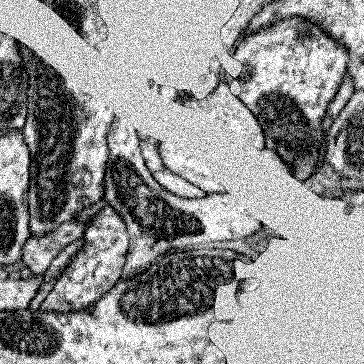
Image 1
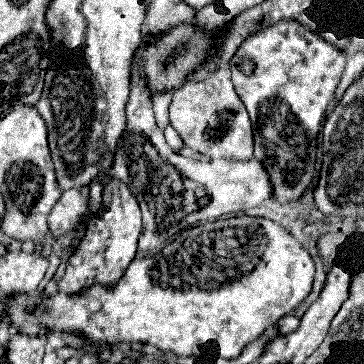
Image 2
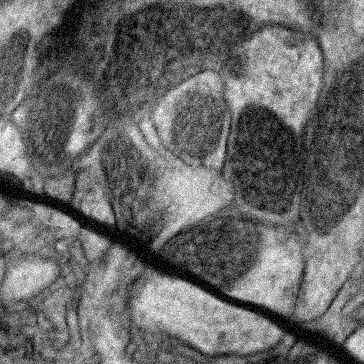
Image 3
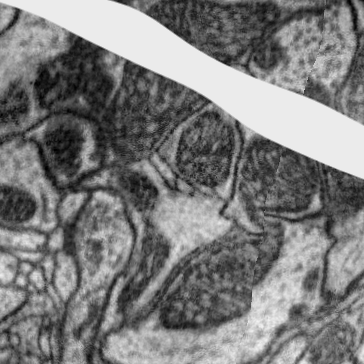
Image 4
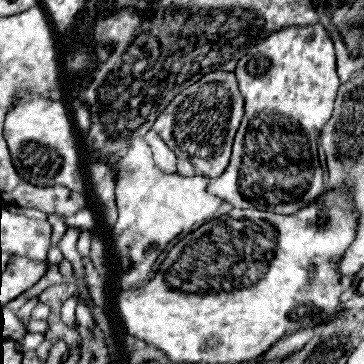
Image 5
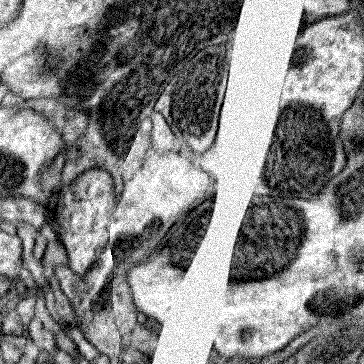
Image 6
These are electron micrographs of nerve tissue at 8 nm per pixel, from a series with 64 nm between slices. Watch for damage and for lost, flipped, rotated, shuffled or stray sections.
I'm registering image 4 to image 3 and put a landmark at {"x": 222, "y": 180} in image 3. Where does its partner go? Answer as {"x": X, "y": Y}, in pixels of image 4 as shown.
{"x": 233, "y": 204}

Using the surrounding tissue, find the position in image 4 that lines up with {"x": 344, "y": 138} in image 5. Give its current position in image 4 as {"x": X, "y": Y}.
{"x": 363, "y": 100}

